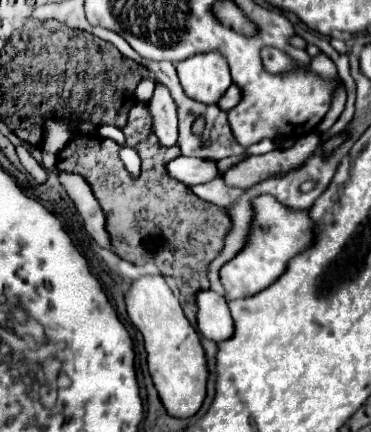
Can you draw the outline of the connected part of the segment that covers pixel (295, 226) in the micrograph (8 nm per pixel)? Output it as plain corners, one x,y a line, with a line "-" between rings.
258,196
254,200
256,208
256,228
252,228
252,240
248,248
230,260
222,268
222,284
226,288
226,300
246,298
258,294
262,288
268,288
274,280
282,276
286,264
296,252
302,252
312,240
312,220
308,220
308,212
288,212
288,208
280,208
272,196

